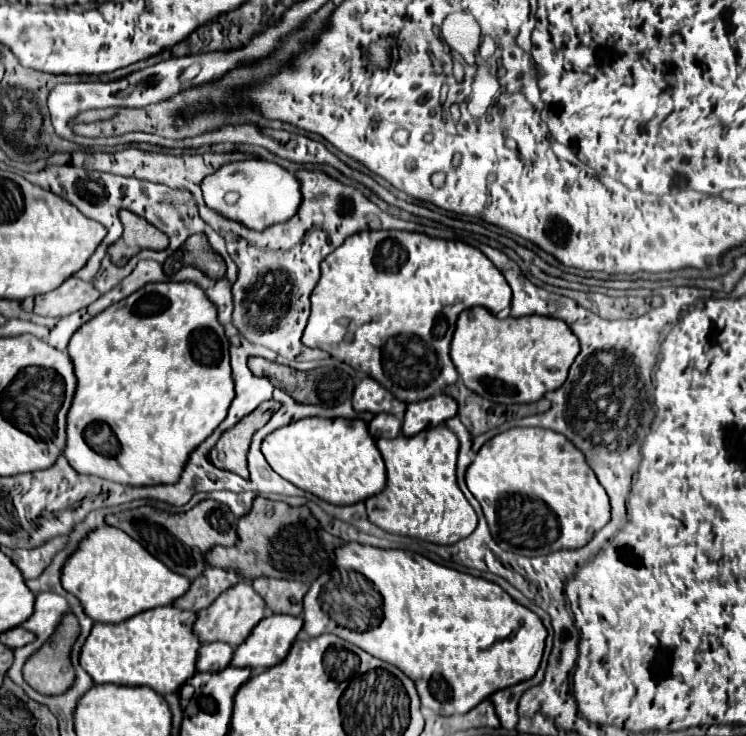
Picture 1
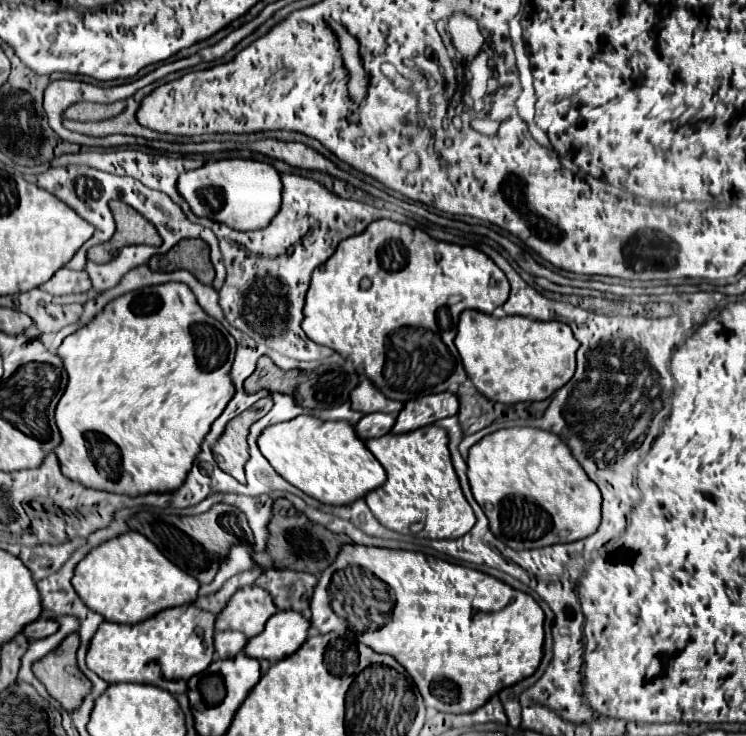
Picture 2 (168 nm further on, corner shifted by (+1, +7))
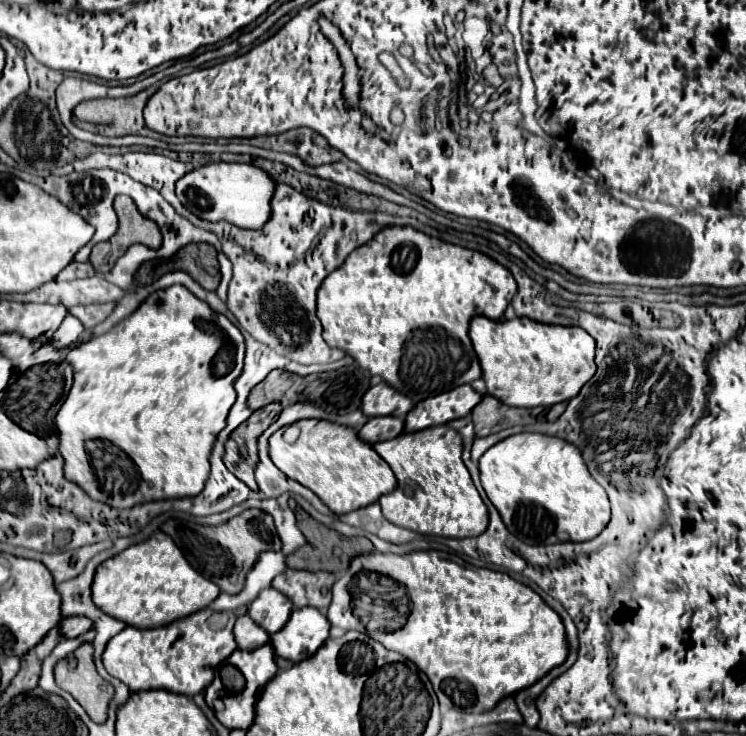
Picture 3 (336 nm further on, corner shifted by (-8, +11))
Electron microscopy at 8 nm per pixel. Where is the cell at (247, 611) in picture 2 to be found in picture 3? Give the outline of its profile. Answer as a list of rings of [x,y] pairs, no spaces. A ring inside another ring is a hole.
[[[270,587],[260,591],[260,595],[250,603],[248,617],[252,617],[252,621],[262,625],[272,635],[286,625],[290,611],[292,611],[290,599]]]

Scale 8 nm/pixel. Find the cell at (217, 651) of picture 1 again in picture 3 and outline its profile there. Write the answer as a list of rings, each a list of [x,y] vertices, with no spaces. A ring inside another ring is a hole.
[[[242,615],[236,619],[234,637],[236,637],[238,649],[258,649],[266,645],[270,639],[270,635],[260,625],[256,625],[248,615]]]

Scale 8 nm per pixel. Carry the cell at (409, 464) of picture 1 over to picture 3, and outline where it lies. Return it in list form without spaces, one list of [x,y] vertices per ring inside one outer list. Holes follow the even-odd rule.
[[[438,425],[416,433],[402,433],[390,441],[374,443],[374,449],[400,481],[392,493],[378,501],[388,521],[416,533],[456,539],[476,537],[486,531],[488,511],[460,459],[462,441],[452,427]]]

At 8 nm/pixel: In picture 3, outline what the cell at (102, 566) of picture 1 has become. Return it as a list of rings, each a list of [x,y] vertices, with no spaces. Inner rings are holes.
[[[162,531],[152,533],[142,543],[130,545],[114,559],[106,559],[98,565],[92,583],[92,599],[104,613],[140,629],[168,625],[178,617],[200,611],[208,607],[218,593],[218,585],[202,577]]]

